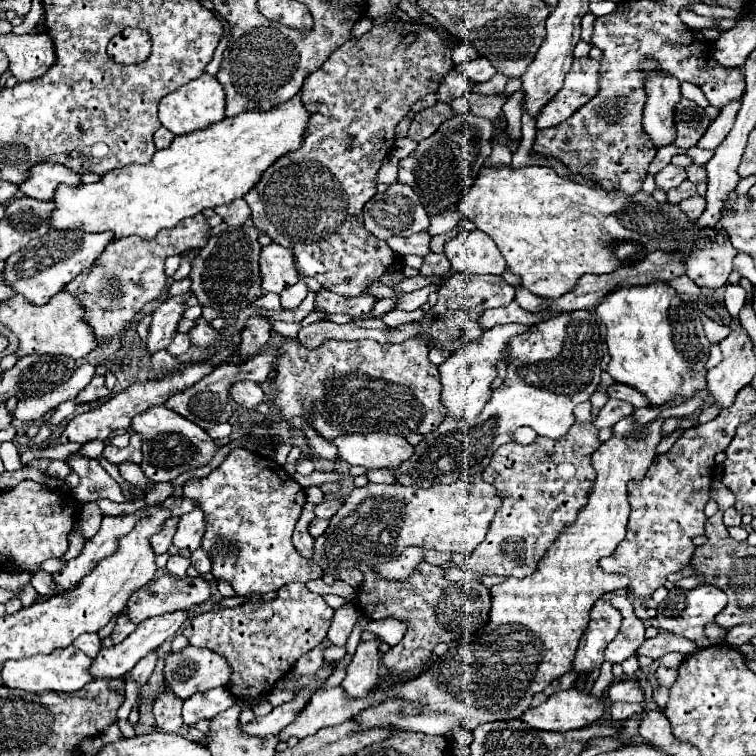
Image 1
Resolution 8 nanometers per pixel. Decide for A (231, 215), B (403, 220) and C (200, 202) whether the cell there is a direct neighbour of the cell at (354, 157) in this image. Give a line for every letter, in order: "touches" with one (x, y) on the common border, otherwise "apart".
A: touches (248, 206)
B: touches (364, 224)
C: touches (288, 152)

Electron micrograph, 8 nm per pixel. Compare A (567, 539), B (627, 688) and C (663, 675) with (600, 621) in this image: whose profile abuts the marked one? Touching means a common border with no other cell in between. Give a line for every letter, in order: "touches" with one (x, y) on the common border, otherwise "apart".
A: touches (583, 632)
B: apart
C: apart

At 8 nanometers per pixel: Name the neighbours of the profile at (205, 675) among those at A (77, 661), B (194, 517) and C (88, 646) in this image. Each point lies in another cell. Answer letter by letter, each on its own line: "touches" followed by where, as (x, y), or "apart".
A: apart
B: apart
C: apart

